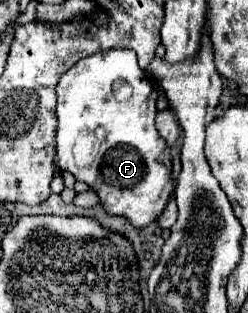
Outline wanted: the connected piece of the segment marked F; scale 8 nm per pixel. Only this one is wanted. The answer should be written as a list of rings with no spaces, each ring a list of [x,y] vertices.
[[[109,49],[81,59],[57,85],[57,165],[71,171],[77,181],[85,181],[97,191],[103,207],[111,215],[125,215],[135,227],[147,227],[165,209],[171,193],[171,149],[155,129],[157,87],[137,65],[129,49]]]

